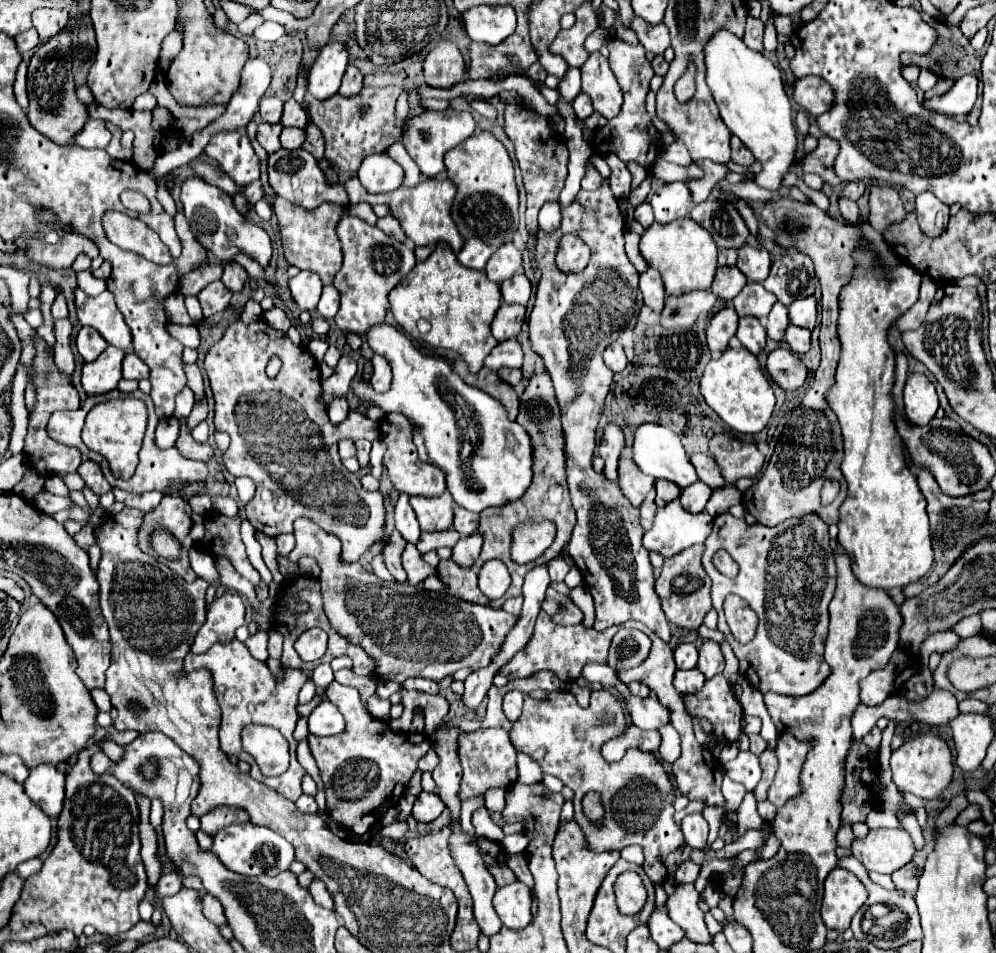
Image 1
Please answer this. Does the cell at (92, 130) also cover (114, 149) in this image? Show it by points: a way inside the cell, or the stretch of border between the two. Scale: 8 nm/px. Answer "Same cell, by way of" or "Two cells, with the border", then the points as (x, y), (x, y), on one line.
Two cells, with the border (105, 121), (106, 127), (112, 133), (112, 140), (105, 150)

